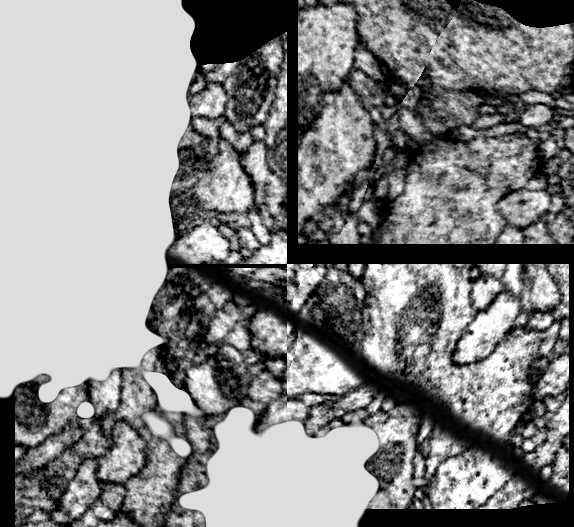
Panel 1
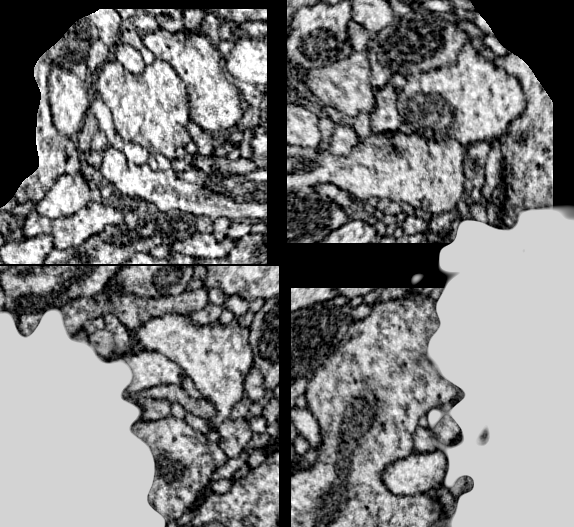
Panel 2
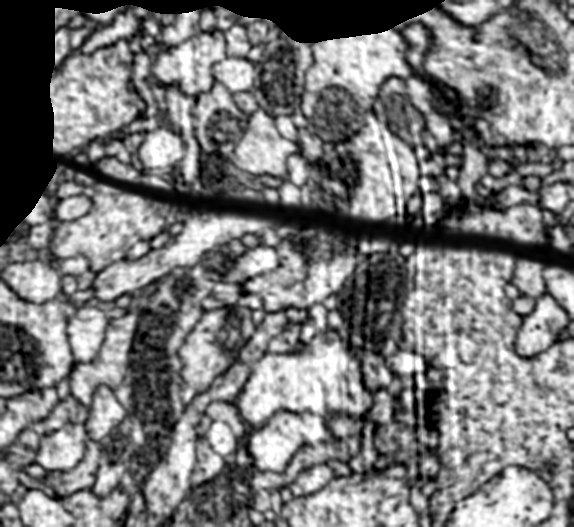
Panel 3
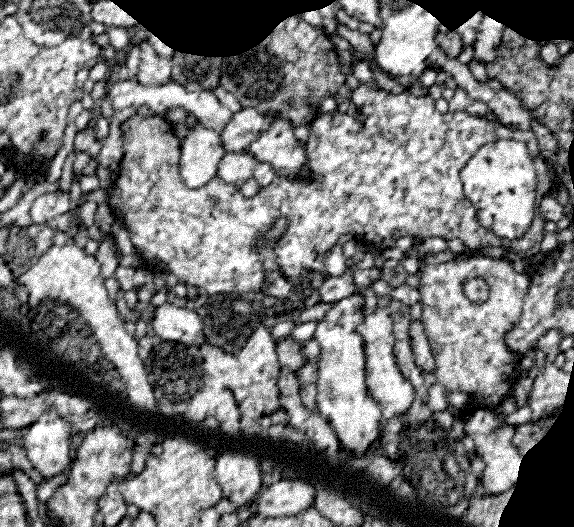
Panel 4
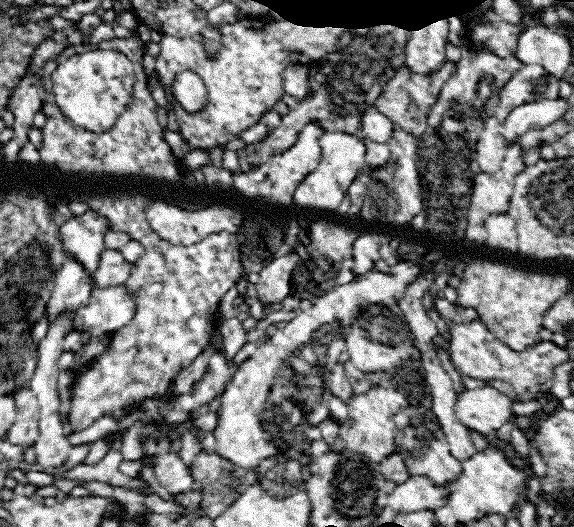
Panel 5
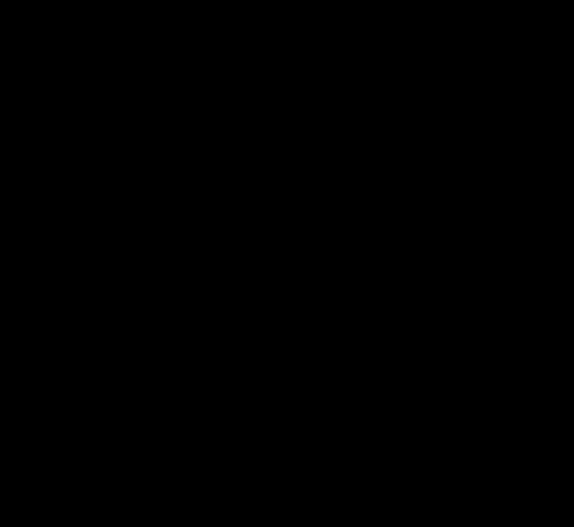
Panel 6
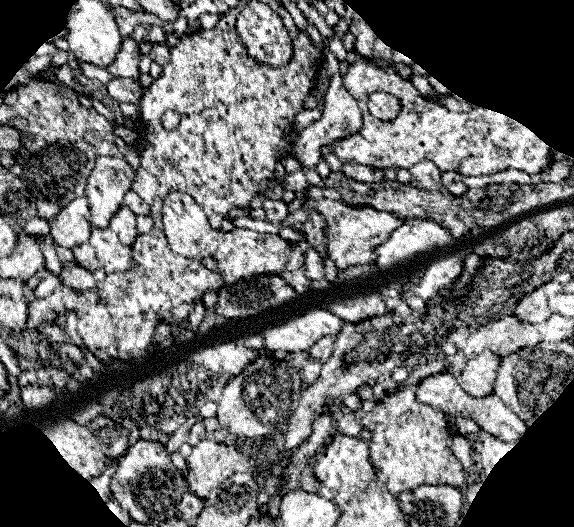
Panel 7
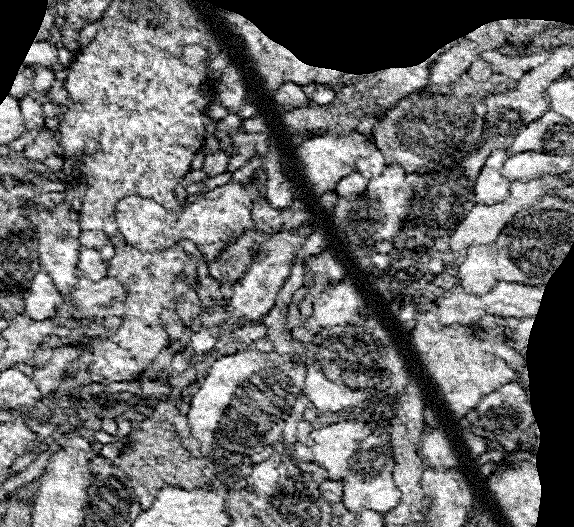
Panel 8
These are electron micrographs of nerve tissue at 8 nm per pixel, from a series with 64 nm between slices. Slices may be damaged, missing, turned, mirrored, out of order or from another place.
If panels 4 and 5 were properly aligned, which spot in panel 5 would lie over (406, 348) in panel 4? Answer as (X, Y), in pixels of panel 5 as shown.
(276, 141)

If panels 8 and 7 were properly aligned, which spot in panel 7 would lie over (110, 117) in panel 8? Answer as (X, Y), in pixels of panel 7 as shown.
(198, 108)

